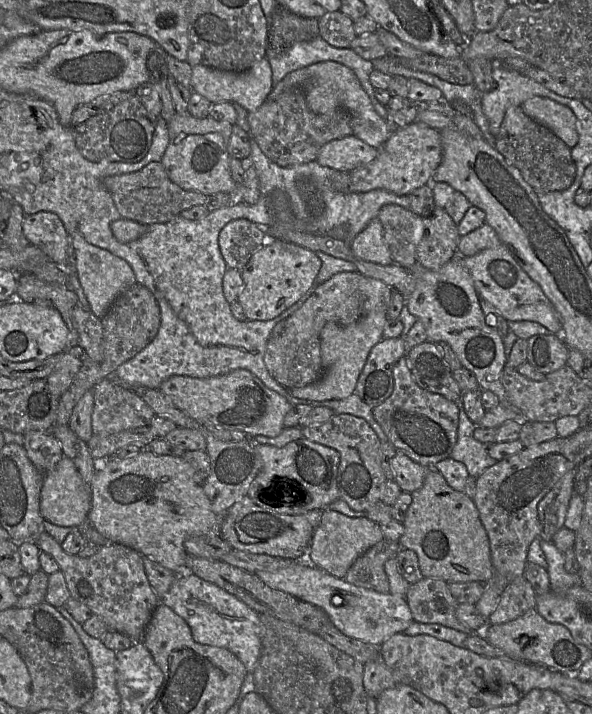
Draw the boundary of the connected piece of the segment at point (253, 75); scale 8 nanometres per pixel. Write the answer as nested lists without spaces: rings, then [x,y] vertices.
[[[264,57],[248,70],[241,72],[218,70],[204,65],[192,66],[190,88],[212,104],[220,102],[238,103],[248,112],[252,112],[267,100],[273,89],[271,65],[269,60]]]

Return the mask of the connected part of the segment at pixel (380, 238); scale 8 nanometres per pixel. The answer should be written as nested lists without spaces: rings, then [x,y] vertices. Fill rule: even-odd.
[[[376,218],[350,242],[355,257],[382,265],[392,264],[393,259],[384,239],[383,227]]]

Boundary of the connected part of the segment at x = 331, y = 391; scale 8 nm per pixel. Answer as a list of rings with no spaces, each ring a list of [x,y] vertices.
[[[371,311],[368,312],[366,315],[362,316],[361,318],[359,318],[356,322],[350,324],[350,325],[340,325],[338,323],[335,322],[327,322],[324,327],[322,328],[322,331],[320,333],[320,343],[321,343],[321,358],[322,358],[322,368],[323,368],[323,373],[320,376],[320,378],[315,381],[312,384],[309,384],[305,387],[302,388],[288,388],[285,385],[282,385],[284,388],[286,388],[290,394],[296,398],[300,398],[300,399],[307,399],[307,400],[313,400],[313,401],[325,401],[325,400],[334,400],[334,399],[343,399],[346,398],[352,394],[354,394],[355,391],[355,387],[357,384],[357,380],[359,378],[359,375],[367,361],[368,355],[372,349],[372,347],[374,345],[376,345],[379,341],[381,341],[383,339],[383,329],[384,329],[384,325],[386,323],[387,320],[387,313],[386,311]]]

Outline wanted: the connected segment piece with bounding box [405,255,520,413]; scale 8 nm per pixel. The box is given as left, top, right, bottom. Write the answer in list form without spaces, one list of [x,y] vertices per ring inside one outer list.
[[[456,255],[438,270],[425,269],[419,263],[418,267],[406,268],[415,271],[415,289],[405,297],[406,306],[424,325],[426,340],[434,344],[449,344],[462,366],[473,372],[481,390],[493,392],[499,398],[500,405],[520,413],[508,402],[501,382],[507,360],[502,339],[496,329],[486,323],[473,279],[462,258]]]

